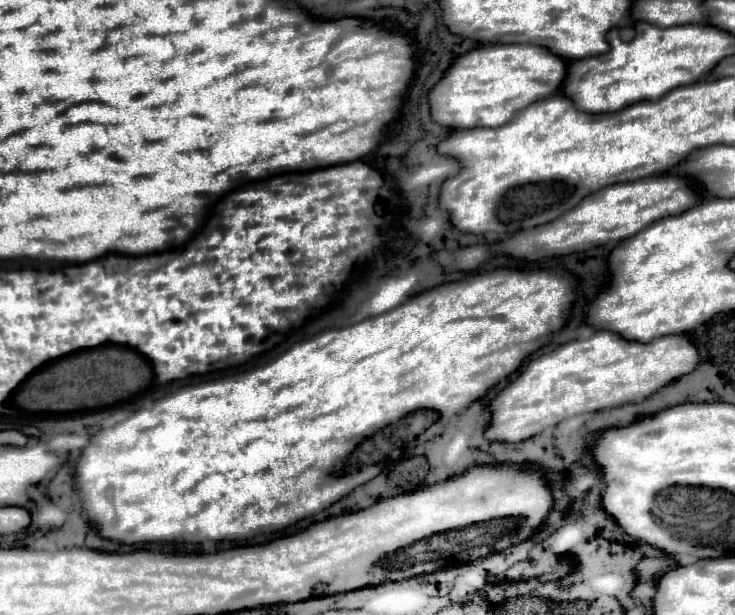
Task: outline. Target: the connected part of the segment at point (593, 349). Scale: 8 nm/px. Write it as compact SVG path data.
M600 330L588 340L568 342L550 354L530 360L520 378L508 384L500 392L500 396L488 406L492 412L492 426L486 430L486 438L504 440L504 442L522 442L548 428L556 428L556 424L560 424L562 420L574 418L578 414L612 410L624 404L642 402L652 394L656 394L660 388L690 374L698 364L700 364L698 346L686 334L670 334L662 336L660 340L642 344L642 342L626 342L626 338L610 334L610 330Z

